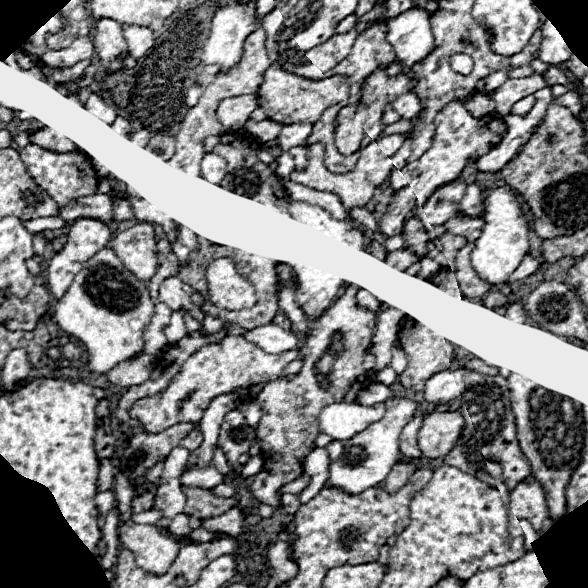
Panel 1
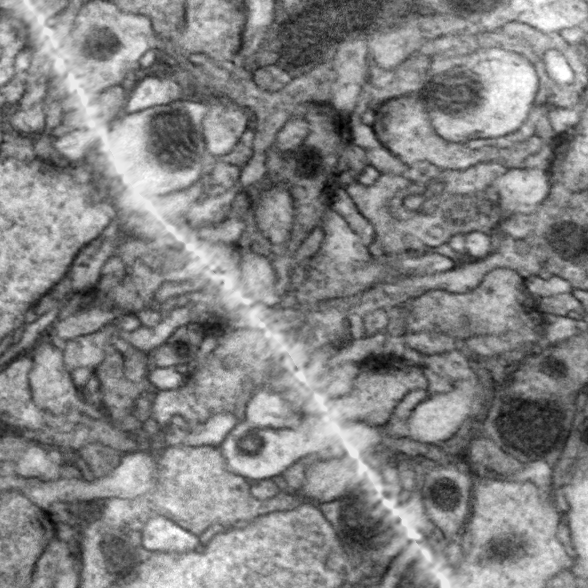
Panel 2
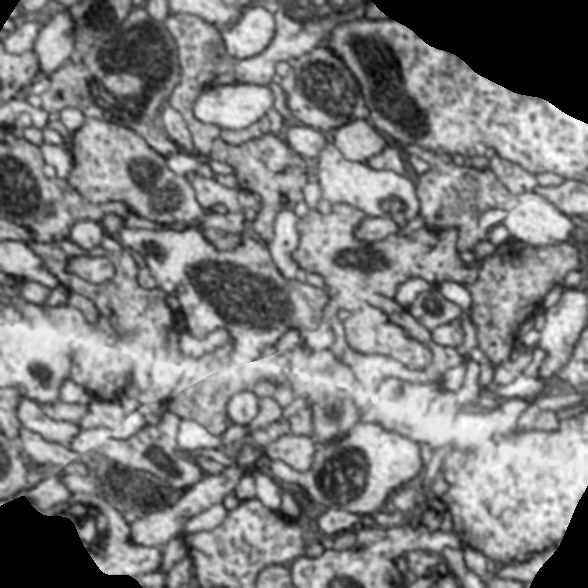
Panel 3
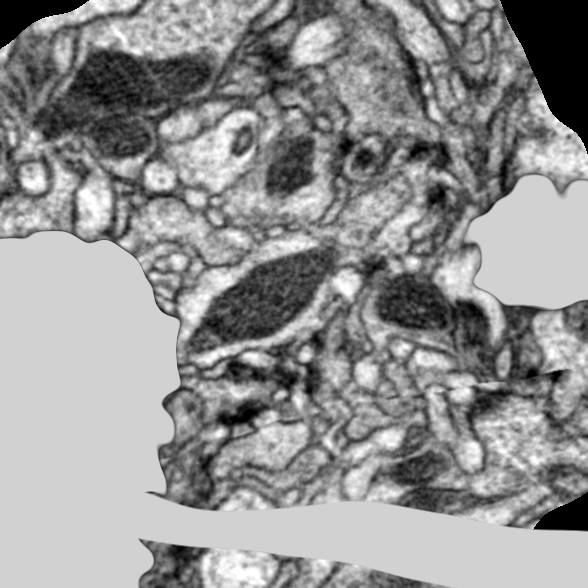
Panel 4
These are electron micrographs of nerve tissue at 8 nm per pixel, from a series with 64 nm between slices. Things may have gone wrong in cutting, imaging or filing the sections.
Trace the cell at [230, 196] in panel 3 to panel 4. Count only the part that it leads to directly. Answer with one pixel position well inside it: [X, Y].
[169, 280]

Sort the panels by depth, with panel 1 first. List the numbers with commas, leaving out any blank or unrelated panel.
1, 2, 3, 4

